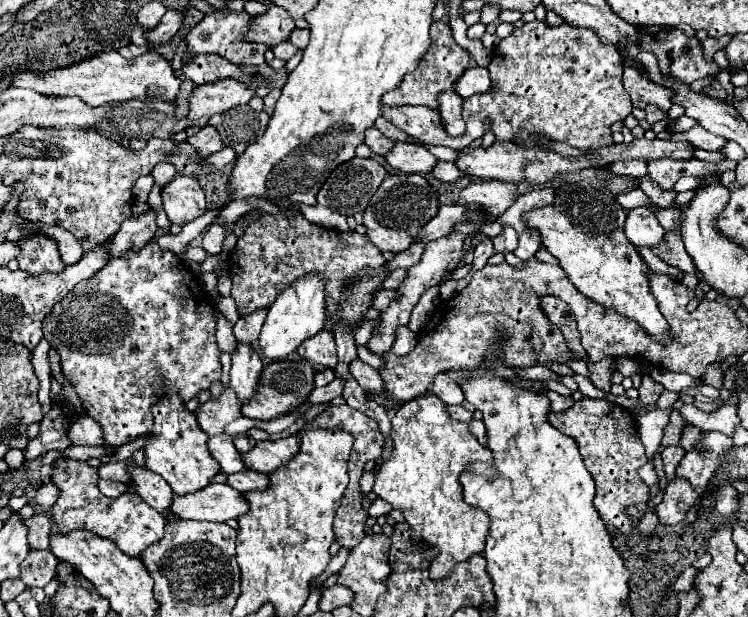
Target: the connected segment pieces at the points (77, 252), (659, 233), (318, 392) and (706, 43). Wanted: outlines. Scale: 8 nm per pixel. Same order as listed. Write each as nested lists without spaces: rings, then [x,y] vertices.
[[[26,223],[22,227],[22,233],[26,233],[26,231],[42,231],[42,233],[48,233],[50,237],[54,237],[58,241],[58,249],[60,249],[62,261],[66,265],[74,265],[84,255],[84,249],[80,247],[78,239],[72,233],[68,233],[66,229],[50,227],[50,225],[42,225],[42,223]]]
[[[636,207],[626,213],[626,225],[624,233],[630,239],[632,245],[648,245],[654,247],[664,239],[664,229],[658,223],[656,215],[648,207]]]
[[[334,379],[334,381],[332,381],[330,385],[326,385],[326,387],[316,387],[316,389],[314,389],[314,393],[310,393],[310,395],[308,395],[308,399],[306,399],[304,403],[308,403],[308,405],[328,403],[328,401],[332,401],[334,397],[342,395],[342,387],[344,387],[344,381]]]
[[[724,35],[724,37],[706,37],[706,39],[702,41],[704,57],[706,57],[706,59],[712,59],[718,49],[722,49],[722,47],[726,47],[726,45],[730,43],[730,39],[732,39],[730,35]]]

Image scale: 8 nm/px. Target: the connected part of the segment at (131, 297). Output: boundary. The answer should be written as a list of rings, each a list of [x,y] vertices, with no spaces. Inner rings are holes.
[[[148,241],[142,249],[112,259],[94,277],[80,281],[44,319],[44,339],[58,351],[64,377],[76,387],[90,417],[102,425],[104,439],[110,445],[124,445],[128,439],[140,437],[152,427],[150,409],[162,397],[164,387],[174,387],[184,401],[190,401],[202,389],[208,389],[212,381],[220,379],[222,365],[214,337],[214,307],[190,283],[198,283],[198,279],[186,271],[186,265],[172,251],[164,251],[156,241]],[[78,347],[112,347],[112,351],[88,355],[78,351]]]

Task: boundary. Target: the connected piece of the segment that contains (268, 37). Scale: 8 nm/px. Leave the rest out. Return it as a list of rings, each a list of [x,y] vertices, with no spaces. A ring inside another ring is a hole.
[[[270,7],[264,15],[250,19],[250,29],[242,37],[242,41],[264,43],[268,47],[276,47],[280,41],[288,41],[294,29],[294,21],[282,7]]]

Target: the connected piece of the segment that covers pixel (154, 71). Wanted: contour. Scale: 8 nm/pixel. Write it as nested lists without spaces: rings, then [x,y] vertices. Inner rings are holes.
[[[116,51],[100,53],[96,57],[90,57],[88,61],[80,61],[76,65],[54,69],[52,73],[34,75],[26,69],[20,71],[18,77],[12,79],[14,87],[24,87],[38,91],[40,95],[48,97],[80,97],[86,105],[98,107],[104,103],[124,103],[130,99],[142,99],[142,101],[174,101],[176,93],[180,89],[180,81],[174,77],[174,71],[166,59],[162,59],[158,53],[150,51],[142,57],[136,57],[132,61],[124,59]]]

